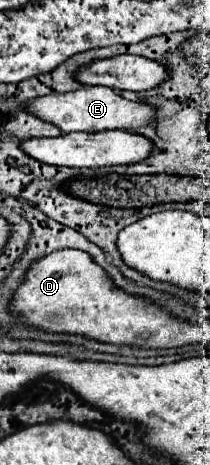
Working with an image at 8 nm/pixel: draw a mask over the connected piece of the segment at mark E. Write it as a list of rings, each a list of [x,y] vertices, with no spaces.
[[[82,86],[68,94],[48,94],[40,96],[36,100],[30,100],[26,104],[26,110],[60,128],[60,132],[100,132],[100,130],[132,130],[142,124],[148,124],[156,110],[150,104],[138,104],[124,100],[120,94],[116,94],[112,88],[102,86]]]

